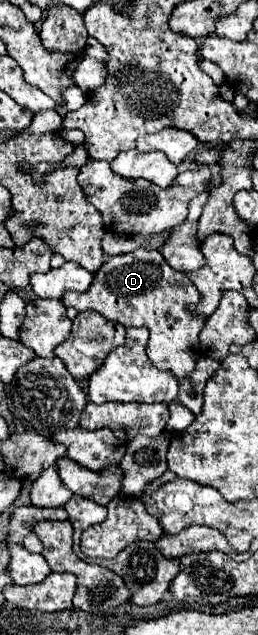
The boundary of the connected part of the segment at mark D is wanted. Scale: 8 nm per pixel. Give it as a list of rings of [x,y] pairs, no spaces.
[[[139,248],[137,252],[109,258],[103,264],[103,268],[95,274],[93,284],[89,286],[87,292],[83,292],[83,294],[81,292],[65,292],[65,296],[61,298],[61,302],[67,308],[73,306],[77,312],[95,310],[101,316],[105,316],[107,320],[119,322],[123,326],[147,326],[151,330],[149,348],[147,348],[151,362],[161,370],[171,370],[179,380],[189,376],[189,372],[193,372],[193,368],[195,368],[195,362],[201,358],[199,332],[203,330],[205,320],[201,320],[189,312],[189,304],[197,304],[197,300],[199,300],[199,292],[193,288],[189,278],[183,272],[177,272],[175,268],[171,268],[165,262],[161,252],[147,250],[147,248]]]

